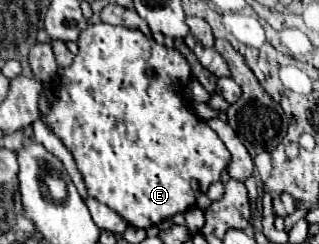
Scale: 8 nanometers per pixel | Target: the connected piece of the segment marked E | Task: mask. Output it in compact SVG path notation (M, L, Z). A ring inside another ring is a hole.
M89 24L81 36L79 36L79 54L75 56L73 64L69 68L65 68L61 72L61 76L57 78L57 84L53 88L53 102L51 102L51 110L47 116L43 116L43 122L61 138L61 142L73 152L75 162L79 172L83 174L85 186L89 196L93 196L95 200L107 204L109 208L113 208L121 218L125 218L131 226L135 228L149 228L159 224L161 220L167 220L171 216L175 216L177 212L187 212L189 208L195 206L195 190L207 192L207 188L219 180L219 174L227 168L229 164L229 152L225 148L225 144L221 142L221 138L189 108L187 100L181 94L183 84L191 78L191 68L187 64L187 60L183 58L181 52L177 52L175 48L165 48L161 44L157 44L153 38L145 36L139 30L131 30L125 26L113 26L113 24Z

